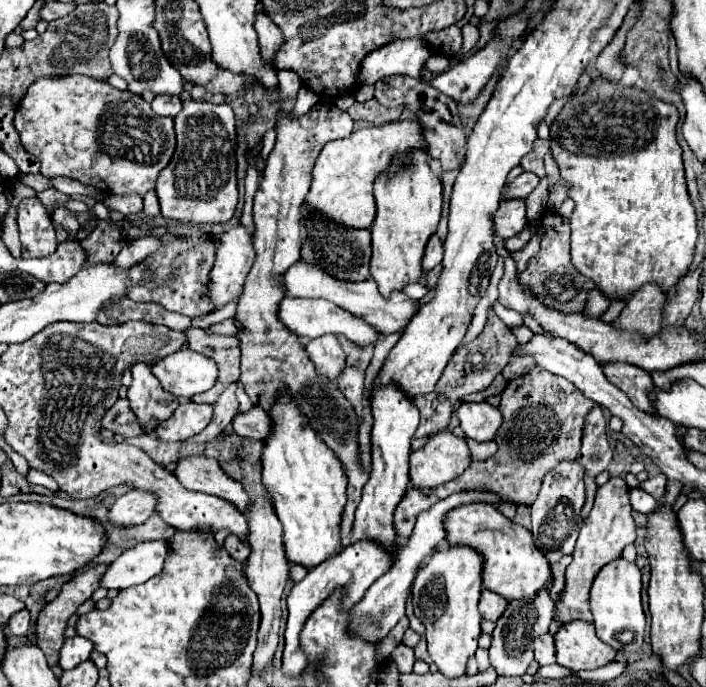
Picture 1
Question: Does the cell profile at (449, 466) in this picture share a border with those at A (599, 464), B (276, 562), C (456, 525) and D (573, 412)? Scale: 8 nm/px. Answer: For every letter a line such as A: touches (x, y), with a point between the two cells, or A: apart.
A: apart
B: apart
C: apart
D: touches (451, 479)

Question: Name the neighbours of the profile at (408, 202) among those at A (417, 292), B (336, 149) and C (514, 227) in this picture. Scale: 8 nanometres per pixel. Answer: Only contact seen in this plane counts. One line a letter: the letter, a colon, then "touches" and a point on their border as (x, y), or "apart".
A: touches (409, 282)
B: touches (382, 172)
C: apart

